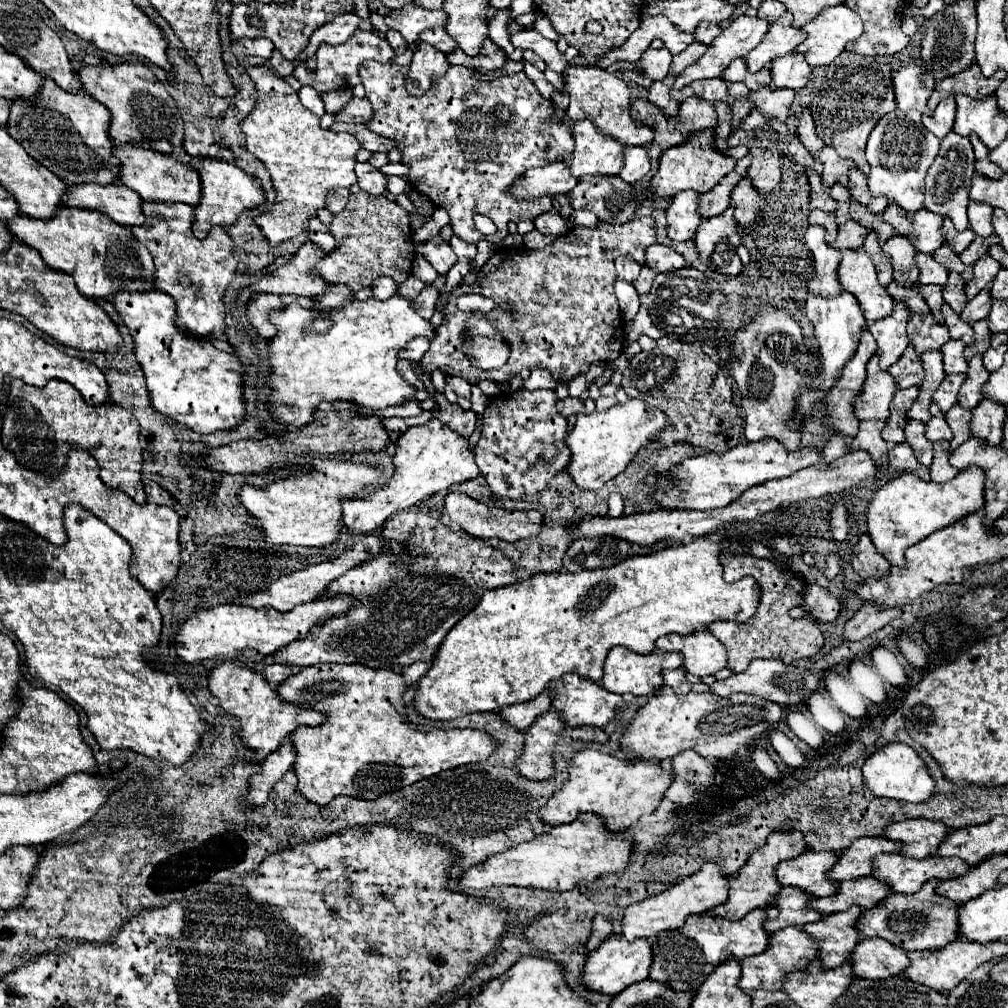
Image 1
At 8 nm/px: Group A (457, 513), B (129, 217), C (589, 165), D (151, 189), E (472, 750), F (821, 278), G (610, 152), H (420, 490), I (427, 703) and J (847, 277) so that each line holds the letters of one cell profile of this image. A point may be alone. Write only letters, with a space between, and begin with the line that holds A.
A
B
C G
D
E
F
H
I
J

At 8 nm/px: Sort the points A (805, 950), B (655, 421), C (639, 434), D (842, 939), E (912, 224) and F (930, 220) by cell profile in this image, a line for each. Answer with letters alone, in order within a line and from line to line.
A
B C
D
E F

